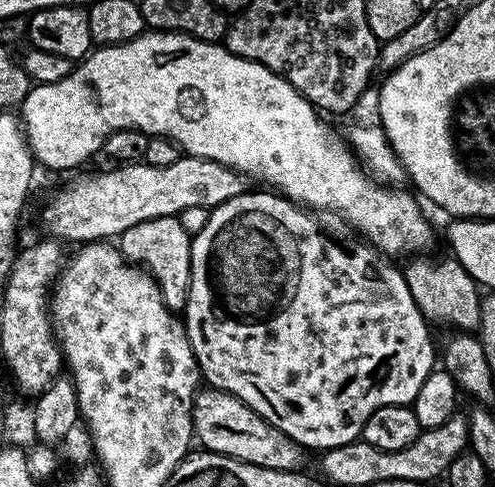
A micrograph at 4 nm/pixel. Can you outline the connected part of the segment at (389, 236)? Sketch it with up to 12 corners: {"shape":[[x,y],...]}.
{"shape":[[217,42],[97,47],[20,107],[41,165],[169,138],[383,256],[419,199],[370,177],[288,80]]}

